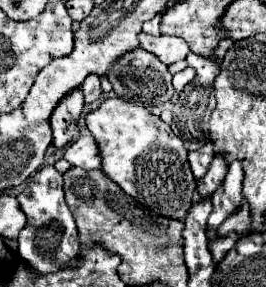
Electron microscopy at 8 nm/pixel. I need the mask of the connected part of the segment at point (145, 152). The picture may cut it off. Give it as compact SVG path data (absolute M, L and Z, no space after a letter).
M114 96L86 116L86 126L98 142L102 170L110 180L156 214L176 220L186 218L196 192L196 178L190 170L188 150L182 138L178 138L168 124L150 114L142 104Z

